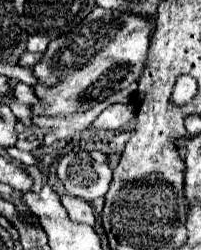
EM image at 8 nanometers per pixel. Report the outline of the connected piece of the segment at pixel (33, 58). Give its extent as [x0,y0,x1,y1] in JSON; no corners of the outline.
[18,51,44,69]

